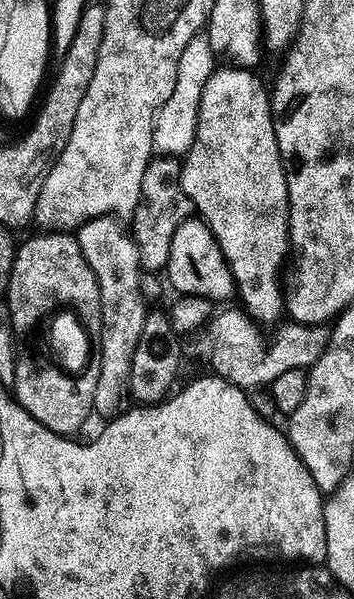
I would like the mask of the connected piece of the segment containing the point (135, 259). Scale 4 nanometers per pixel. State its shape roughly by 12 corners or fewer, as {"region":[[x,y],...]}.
{"region":[[116,216],[75,235],[101,299],[93,411],[130,399],[147,311],[132,235]]}

